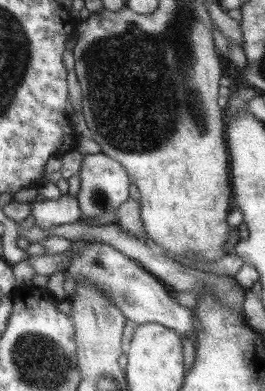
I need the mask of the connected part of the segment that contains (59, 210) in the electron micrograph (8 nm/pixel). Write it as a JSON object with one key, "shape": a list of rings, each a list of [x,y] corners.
{"shape":[[[62,195],[56,200],[30,202],[30,214],[34,218],[34,224],[47,232],[50,227],[73,223],[81,220],[76,196]]]}

